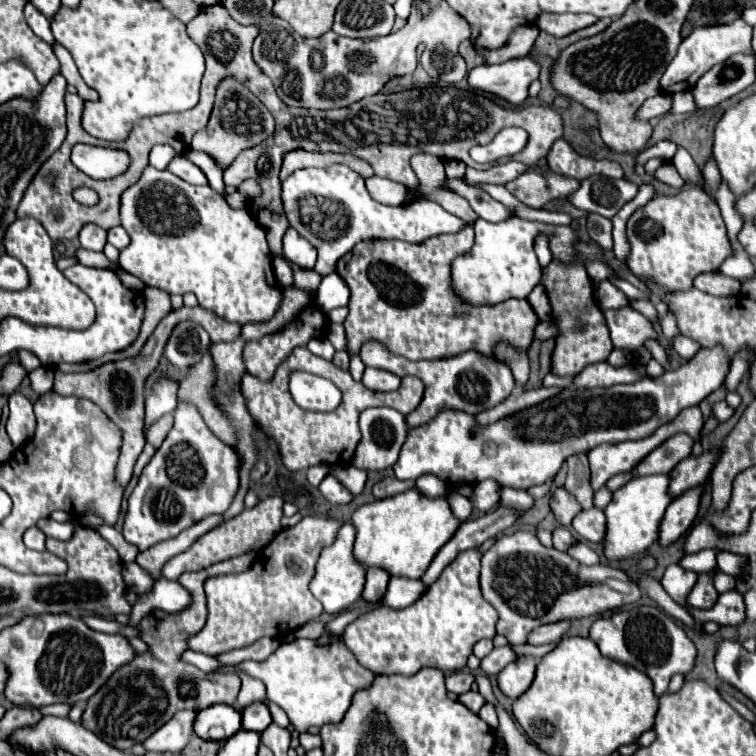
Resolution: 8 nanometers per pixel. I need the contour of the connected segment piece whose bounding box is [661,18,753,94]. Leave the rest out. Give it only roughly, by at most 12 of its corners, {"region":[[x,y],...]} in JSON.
{"region":[[699,26],[661,78],[669,94],[737,52],[753,54],[751,26]]}

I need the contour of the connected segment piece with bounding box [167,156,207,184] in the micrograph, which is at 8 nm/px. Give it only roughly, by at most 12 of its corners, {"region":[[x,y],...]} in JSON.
{"region":[[175,156],[169,172],[189,184],[207,184],[207,178],[185,156]]}

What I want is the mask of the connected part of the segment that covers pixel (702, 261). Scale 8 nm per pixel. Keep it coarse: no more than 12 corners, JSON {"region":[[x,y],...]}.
{"region":[[699,186],[627,222],[629,270],[689,290],[733,256]]}

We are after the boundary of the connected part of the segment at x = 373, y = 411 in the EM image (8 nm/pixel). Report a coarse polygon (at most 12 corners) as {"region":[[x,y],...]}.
{"region":[[393,408],[361,412],[361,444],[353,466],[395,464],[407,438]]}

